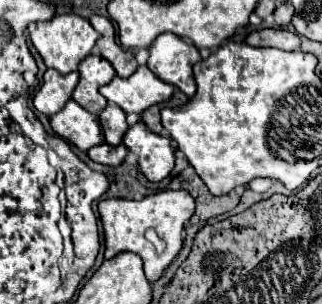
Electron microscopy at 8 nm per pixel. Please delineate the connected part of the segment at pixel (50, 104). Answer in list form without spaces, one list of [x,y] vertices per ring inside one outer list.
[[[48,69],[44,73],[42,87],[34,95],[32,105],[44,115],[54,115],[66,105],[66,101],[70,101],[76,85],[78,85],[78,73],[76,71],[70,75],[62,75],[54,69]]]

